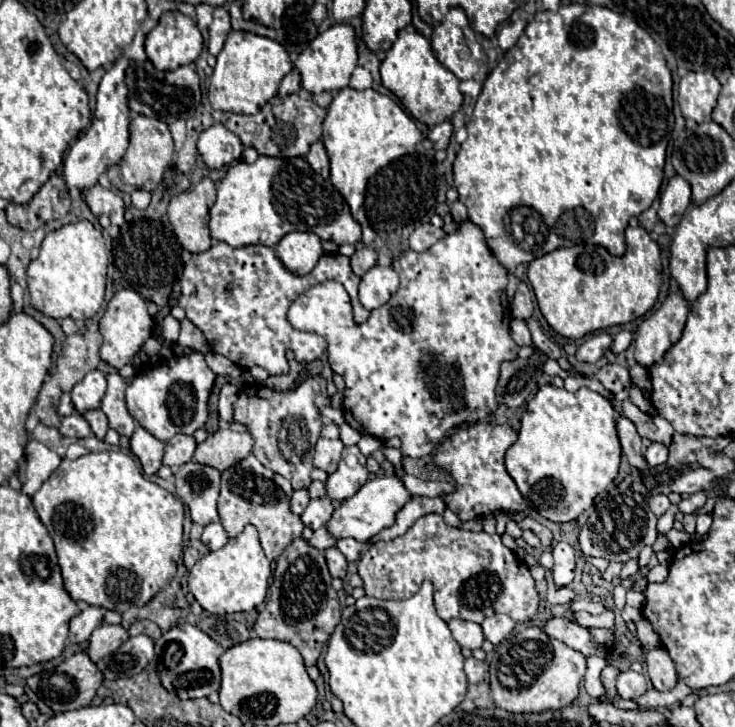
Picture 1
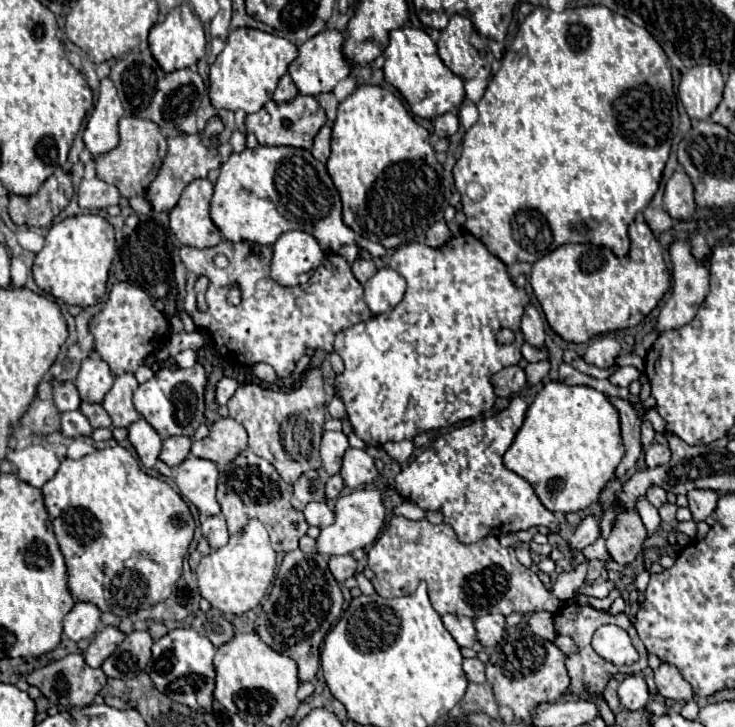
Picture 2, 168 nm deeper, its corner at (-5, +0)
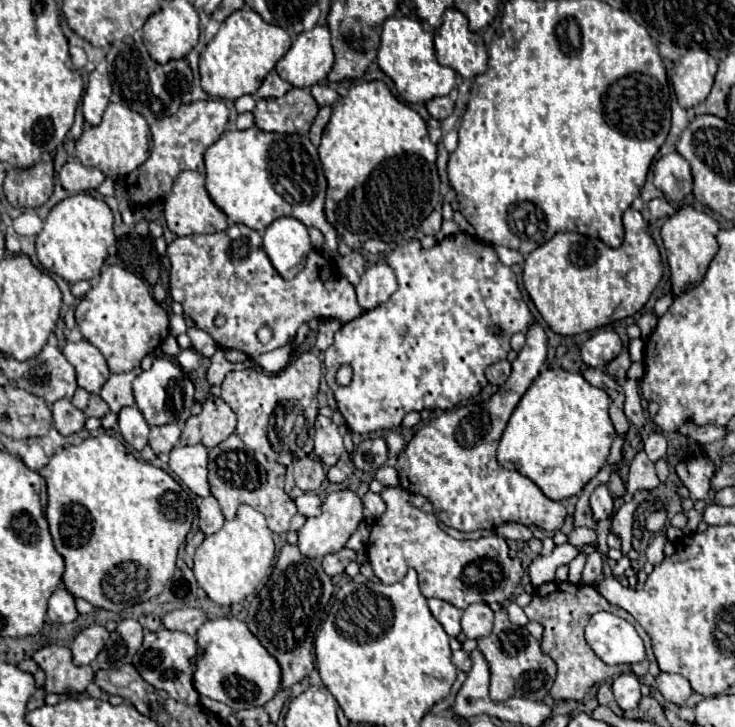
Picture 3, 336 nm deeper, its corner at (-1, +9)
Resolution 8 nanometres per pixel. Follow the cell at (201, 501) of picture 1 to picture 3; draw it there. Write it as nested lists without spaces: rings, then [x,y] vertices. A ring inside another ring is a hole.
[[[202,444],[196,446],[176,446],[170,452],[172,472],[198,496],[206,498],[210,494],[208,486],[208,450]]]

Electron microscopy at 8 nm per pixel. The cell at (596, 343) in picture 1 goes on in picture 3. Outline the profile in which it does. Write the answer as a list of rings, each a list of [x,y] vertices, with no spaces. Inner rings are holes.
[[[598,330],[590,336],[580,350],[580,356],[590,368],[604,368],[612,358],[616,358],[622,350],[622,342],[614,330]]]

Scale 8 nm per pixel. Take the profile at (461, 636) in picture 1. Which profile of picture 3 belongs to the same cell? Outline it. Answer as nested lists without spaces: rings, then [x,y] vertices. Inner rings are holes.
[[[430,598],[428,600],[428,606],[430,606],[430,612],[434,614],[434,618],[442,624],[442,628],[446,630],[448,636],[456,638],[462,628],[460,628],[460,620],[462,620],[462,610],[444,602],[444,600],[438,600],[438,598]]]

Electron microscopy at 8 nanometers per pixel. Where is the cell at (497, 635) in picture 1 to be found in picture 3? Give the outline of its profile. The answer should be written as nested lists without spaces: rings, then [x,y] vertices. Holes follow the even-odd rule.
[[[472,604],[464,610],[462,632],[468,638],[480,640],[492,632],[492,620],[494,620],[494,612],[490,610],[488,604]]]

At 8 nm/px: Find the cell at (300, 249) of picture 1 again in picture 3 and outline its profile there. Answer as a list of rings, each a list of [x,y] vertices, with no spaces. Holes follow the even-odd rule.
[[[278,218],[264,232],[264,252],[284,280],[292,280],[312,250],[308,228],[296,218]]]

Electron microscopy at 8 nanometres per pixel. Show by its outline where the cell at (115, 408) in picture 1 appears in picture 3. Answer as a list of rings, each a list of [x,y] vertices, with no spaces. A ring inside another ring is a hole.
[[[134,368],[132,372],[122,372],[122,374],[112,374],[108,378],[108,382],[102,386],[102,400],[110,406],[110,410],[116,414],[120,412],[124,406],[132,406],[134,404],[134,396],[132,396],[132,380],[140,374],[140,368]]]

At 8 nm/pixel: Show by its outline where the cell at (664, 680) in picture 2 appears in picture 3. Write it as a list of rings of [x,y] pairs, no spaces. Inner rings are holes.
[[[660,672],[660,674],[656,676],[656,686],[658,686],[658,690],[662,692],[662,696],[664,696],[666,700],[674,702],[676,706],[682,706],[682,704],[688,700],[688,696],[692,694],[690,682],[688,682],[684,676],[680,676],[680,674]]]

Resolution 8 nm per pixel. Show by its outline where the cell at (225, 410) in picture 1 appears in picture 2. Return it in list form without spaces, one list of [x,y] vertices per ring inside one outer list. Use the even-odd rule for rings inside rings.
[[[222,377],[218,381],[218,385],[216,385],[216,401],[218,401],[218,405],[226,405],[236,389],[238,389],[238,381],[236,379]]]

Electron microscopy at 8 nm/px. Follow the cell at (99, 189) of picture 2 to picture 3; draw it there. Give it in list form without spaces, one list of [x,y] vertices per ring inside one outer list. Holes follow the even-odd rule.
[[[78,160],[66,162],[64,168],[60,170],[60,182],[64,190],[68,190],[70,194],[96,190],[104,180],[106,176],[98,168],[86,168]]]

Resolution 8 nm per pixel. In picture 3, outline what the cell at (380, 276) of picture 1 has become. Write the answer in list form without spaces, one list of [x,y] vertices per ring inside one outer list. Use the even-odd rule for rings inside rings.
[[[378,262],[370,266],[364,276],[360,278],[360,284],[356,286],[358,304],[364,310],[372,310],[378,304],[386,302],[398,288],[396,274],[386,262]]]

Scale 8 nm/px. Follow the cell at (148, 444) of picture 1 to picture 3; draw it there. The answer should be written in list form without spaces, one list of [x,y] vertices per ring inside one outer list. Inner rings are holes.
[[[126,406],[120,410],[120,432],[124,436],[124,440],[134,448],[134,450],[142,450],[148,444],[148,432],[150,426],[146,424],[142,412],[136,406]]]

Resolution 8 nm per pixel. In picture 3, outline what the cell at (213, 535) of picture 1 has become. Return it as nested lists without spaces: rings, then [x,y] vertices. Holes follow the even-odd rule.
[[[208,496],[202,500],[200,508],[198,508],[198,516],[200,516],[200,530],[210,536],[210,534],[216,534],[222,524],[224,524],[224,516],[222,516],[222,510],[218,506],[218,500],[214,496]]]

